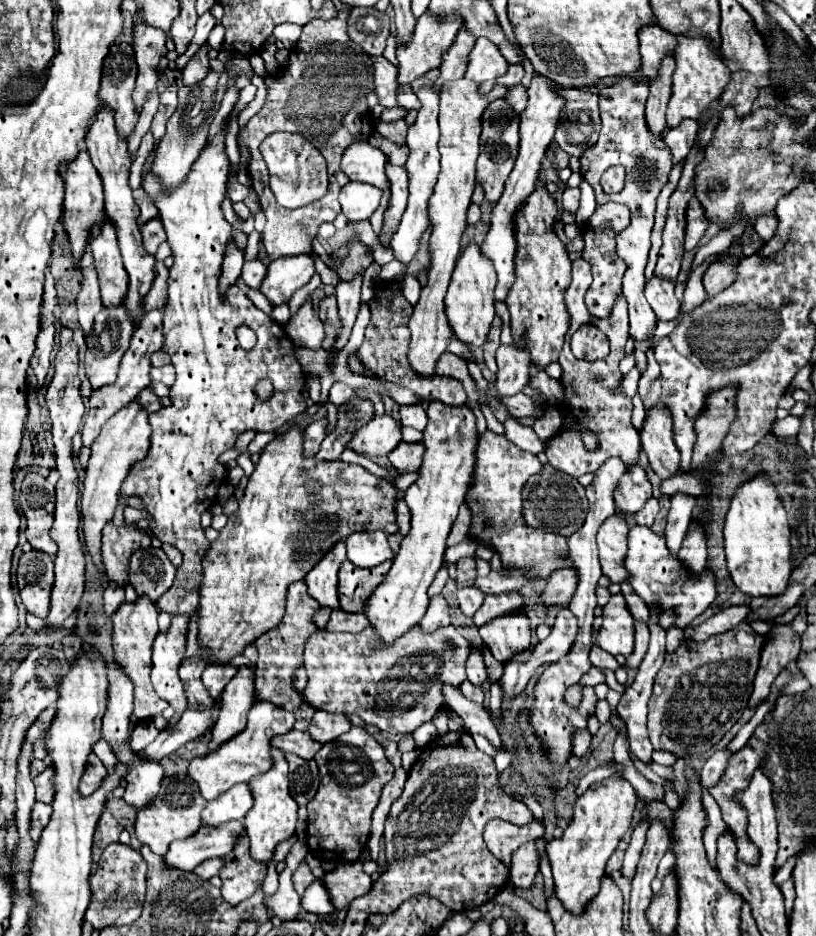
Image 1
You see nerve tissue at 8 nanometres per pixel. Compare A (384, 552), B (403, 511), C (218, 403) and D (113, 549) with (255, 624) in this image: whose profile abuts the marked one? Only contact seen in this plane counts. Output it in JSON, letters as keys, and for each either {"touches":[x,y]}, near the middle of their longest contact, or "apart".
{"A":{"touches":[366,531]},"B":{"touches":[395,513]},"C":{"touches":[201,577]},"D":"apart"}

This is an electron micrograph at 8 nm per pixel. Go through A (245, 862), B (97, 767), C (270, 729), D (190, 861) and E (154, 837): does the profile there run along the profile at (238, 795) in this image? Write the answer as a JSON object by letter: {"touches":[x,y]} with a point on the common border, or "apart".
{"A":"apart","B":"apart","C":{"touches":[227,790]},"D":{"touches":[221,823]},"E":{"touches":[201,812]}}

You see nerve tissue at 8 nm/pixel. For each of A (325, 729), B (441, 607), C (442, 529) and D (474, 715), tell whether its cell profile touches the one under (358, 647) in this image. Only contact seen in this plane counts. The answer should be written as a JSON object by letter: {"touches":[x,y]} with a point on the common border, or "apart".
{"A":{"touches":[331,712]},"B":{"touches":[431,632]},"C":{"touches":[394,641]},"D":{"touches":[443,691]}}

